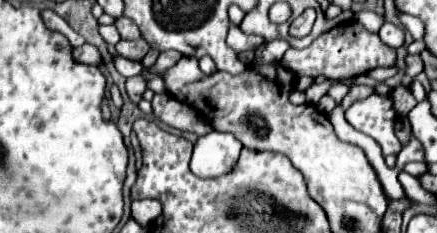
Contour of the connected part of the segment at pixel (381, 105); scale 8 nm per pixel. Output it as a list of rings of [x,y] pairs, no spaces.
[[[371,94],[369,98],[357,100],[345,110],[345,118],[355,130],[371,136],[383,148],[383,156],[397,154],[401,150],[393,130],[397,114],[389,96]]]

